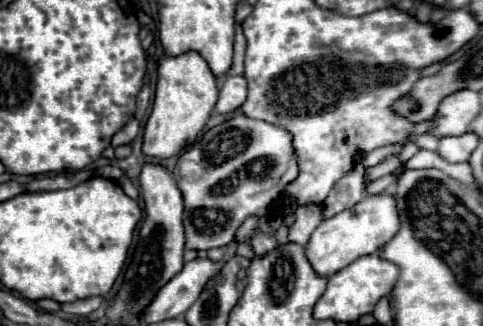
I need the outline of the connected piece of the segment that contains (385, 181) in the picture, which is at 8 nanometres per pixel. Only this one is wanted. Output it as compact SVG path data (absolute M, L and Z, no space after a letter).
M393 175L379 177L379 179L375 179L375 181L371 181L371 183L367 183L367 185L365 185L365 193L367 193L367 195L377 195L377 193L385 191L385 189L387 189L387 185L391 185L393 181L395 181L395 177L393 177Z

